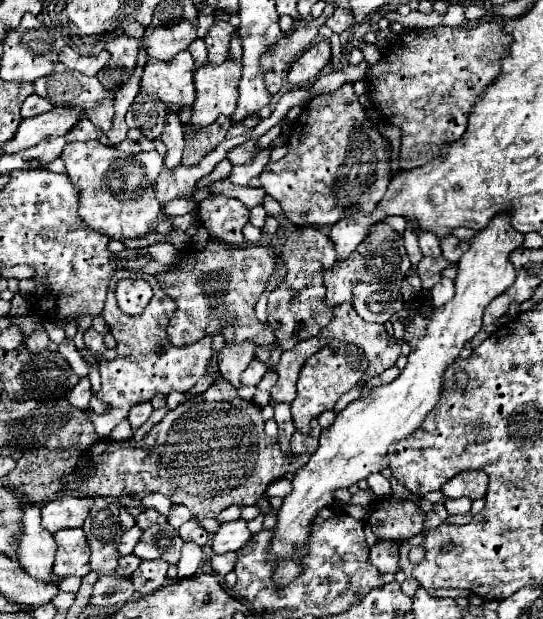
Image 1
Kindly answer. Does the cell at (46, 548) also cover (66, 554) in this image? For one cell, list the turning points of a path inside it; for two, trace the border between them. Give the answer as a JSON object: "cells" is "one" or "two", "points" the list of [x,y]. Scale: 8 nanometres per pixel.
{"cells":"two","points":[[54,535],[54,540],[56,540],[57,544],[57,550],[55,562],[53,565],[53,571],[54,574],[56,576],[59,576],[61,579]]}

